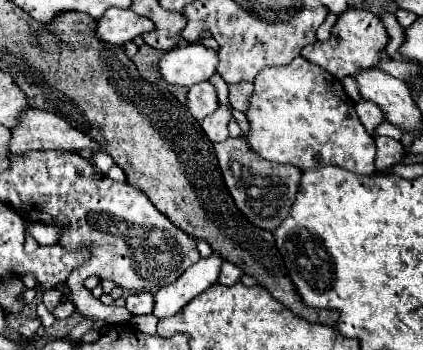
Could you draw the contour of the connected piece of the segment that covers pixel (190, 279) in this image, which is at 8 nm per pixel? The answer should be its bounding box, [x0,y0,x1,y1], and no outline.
[153,253,223,319]

